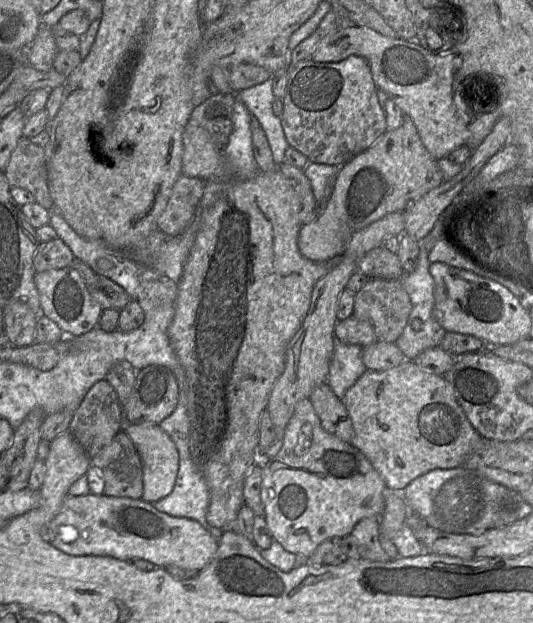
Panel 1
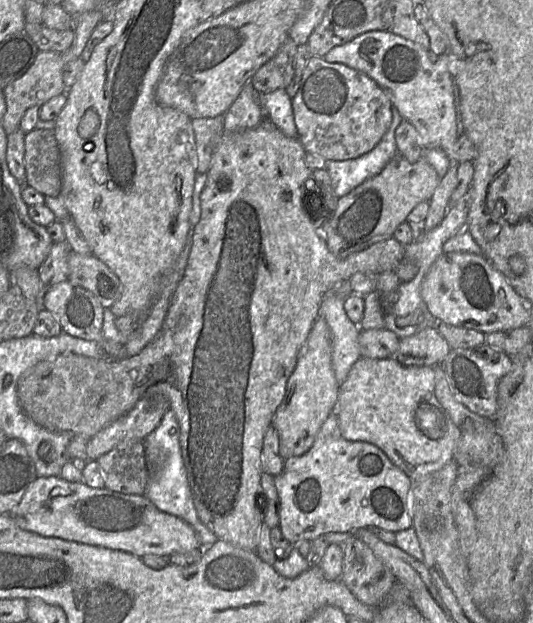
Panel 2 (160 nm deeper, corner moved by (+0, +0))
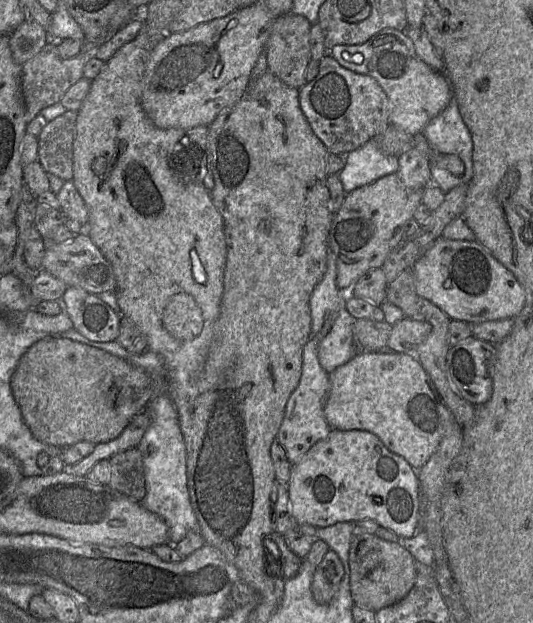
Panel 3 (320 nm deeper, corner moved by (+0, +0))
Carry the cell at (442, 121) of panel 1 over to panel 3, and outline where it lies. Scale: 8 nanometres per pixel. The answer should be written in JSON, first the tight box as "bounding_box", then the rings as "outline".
{"bounding_box":[328,28,451,136],"outline":[[[385,28],[363,44],[336,45],[328,51],[328,54],[341,66],[374,78],[385,91],[391,103],[390,123],[412,136],[423,133],[425,126],[450,103],[451,91],[447,84],[447,76],[445,73],[434,70],[417,56],[415,46],[406,32]]]}

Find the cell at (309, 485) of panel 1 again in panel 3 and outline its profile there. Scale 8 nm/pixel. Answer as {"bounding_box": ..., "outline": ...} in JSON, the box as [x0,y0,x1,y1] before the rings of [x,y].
{"bounding_box":[287,429,420,539],"outline":[[[331,429],[323,440],[317,442],[298,463],[292,465],[291,477],[287,487],[291,512],[297,526],[309,524],[315,527],[327,527],[338,522],[369,519],[375,521],[379,526],[394,532],[400,539],[413,537],[420,530],[420,491],[417,471],[403,457],[389,451],[376,435],[365,430],[342,431]]]}

